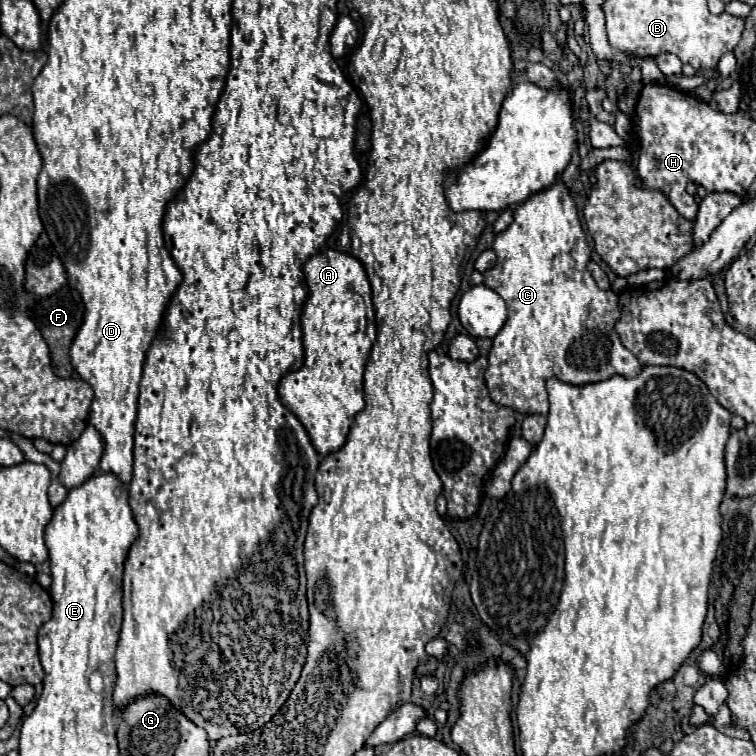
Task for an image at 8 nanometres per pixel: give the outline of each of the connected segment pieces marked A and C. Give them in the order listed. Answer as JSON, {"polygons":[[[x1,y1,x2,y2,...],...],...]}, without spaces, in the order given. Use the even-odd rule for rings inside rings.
{"polygons":[[[326,250,316,254,304,264,304,276,308,284,308,298,302,308,302,342,304,342,304,364,296,372,288,372,278,386,278,396,282,404,302,422,306,428,314,450,320,456,328,456,332,452,338,452,346,436,350,432,350,426,354,422,354,416,364,408,364,396,362,396,362,372,368,360,368,352,376,340,376,312,372,304,372,292,370,282,366,278,366,272,362,264,348,254]],[[560,178,514,208,512,224,496,236,492,250,496,252,498,264,484,272,484,286,500,294,508,306,508,322,494,338,494,346,488,354,490,366,486,370,486,386,490,390,490,398,496,404,508,406,522,414,546,414,546,380,552,376,580,386,606,380,614,374,636,376,642,370,638,358,626,350,618,334,612,332,616,320,620,318,618,296,600,290,586,270,586,264,590,262,590,246,580,226,574,198]]]}

